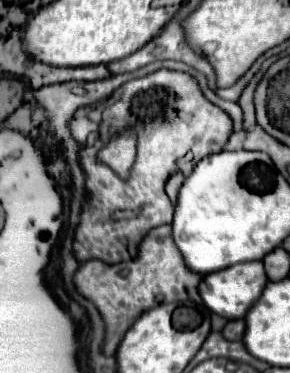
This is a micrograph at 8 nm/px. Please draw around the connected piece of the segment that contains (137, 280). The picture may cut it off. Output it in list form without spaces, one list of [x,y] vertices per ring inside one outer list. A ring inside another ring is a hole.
[[[170,224],[158,226],[152,232],[148,232],[148,236],[140,244],[136,260],[116,266],[108,266],[100,260],[88,260],[82,262],[78,272],[74,274],[74,284],[78,292],[96,304],[106,322],[106,340],[104,340],[106,356],[116,354],[126,330],[144,310],[150,310],[166,302],[186,302],[186,300],[202,302],[198,294],[200,280],[202,280],[200,274],[186,268],[180,250],[172,240]],[[116,318],[118,318],[118,332],[116,332]]]

